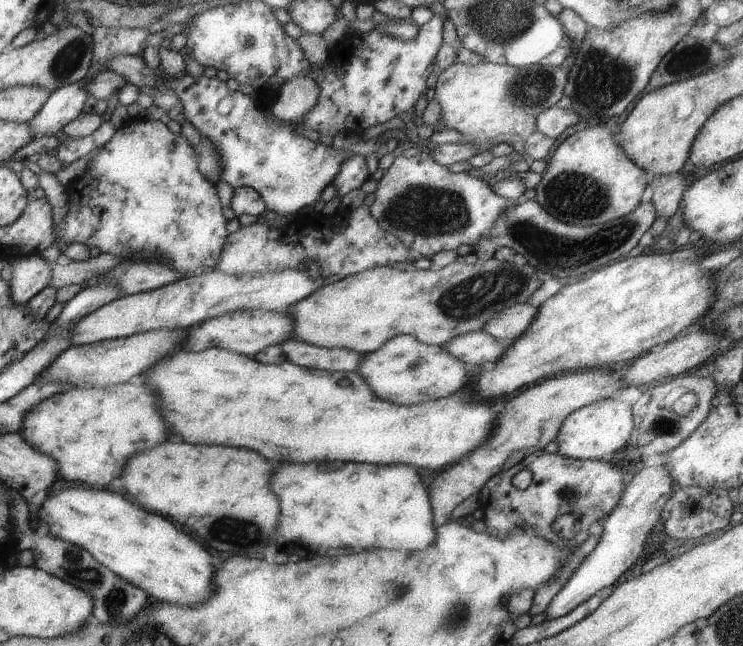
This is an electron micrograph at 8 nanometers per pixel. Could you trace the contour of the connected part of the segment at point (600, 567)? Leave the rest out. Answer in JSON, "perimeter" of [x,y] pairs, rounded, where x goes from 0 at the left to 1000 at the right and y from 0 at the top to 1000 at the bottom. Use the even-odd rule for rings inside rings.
{"perimeter":[[[896,718],[867,723],[855,734],[832,777],[832,783],[824,789],[824,796],[814,802],[812,825],[802,844],[802,851],[781,873],[778,882],[770,889],[770,895],[759,904],[759,910],[746,923],[738,937],[735,958],[754,957],[783,932],[789,932],[802,916],[808,916],[816,907],[829,907],[830,898],[861,864],[869,833],[879,820],[884,808],[894,805],[899,777],[911,751],[902,737]]]}

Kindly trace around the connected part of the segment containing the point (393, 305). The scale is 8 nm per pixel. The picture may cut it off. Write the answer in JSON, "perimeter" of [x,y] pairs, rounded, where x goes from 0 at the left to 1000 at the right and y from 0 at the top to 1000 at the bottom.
{"perimeter":[[[661,399],[643,401],[637,410],[611,404],[594,416],[583,418],[557,415],[542,420],[510,413],[444,432],[417,458],[389,475],[389,485],[396,492],[396,514],[390,517],[390,525],[427,537],[478,542],[489,550],[514,539],[517,529],[536,519],[555,519],[563,529],[595,536],[606,529],[611,520],[622,520],[624,514],[649,512],[654,498],[678,477],[686,477],[694,469],[709,469],[711,461],[724,449],[728,438],[721,426],[724,420],[713,410],[707,412],[711,415],[700,415],[690,406],[673,406]]]}

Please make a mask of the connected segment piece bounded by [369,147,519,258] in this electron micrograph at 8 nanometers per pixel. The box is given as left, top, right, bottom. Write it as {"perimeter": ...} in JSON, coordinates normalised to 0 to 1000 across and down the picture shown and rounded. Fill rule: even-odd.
{"perimeter":[[[575,228],[533,241],[529,254],[518,263],[505,296],[503,314],[497,319],[509,350],[541,372],[546,384],[565,390],[580,399],[594,387],[614,387],[624,378],[638,381],[649,365],[654,368],[665,353],[665,344],[676,334],[678,325],[697,319],[697,310],[686,310],[668,300],[659,285],[630,265],[611,268],[603,257],[590,254]]]}

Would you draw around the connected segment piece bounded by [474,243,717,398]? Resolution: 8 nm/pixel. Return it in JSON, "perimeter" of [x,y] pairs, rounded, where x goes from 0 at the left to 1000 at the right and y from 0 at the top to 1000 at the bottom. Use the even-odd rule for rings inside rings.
{"perimeter":[[[942,376],[938,382],[915,384],[894,393],[841,396],[782,429],[773,440],[759,440],[723,477],[721,495],[716,495],[700,523],[685,529],[678,551],[662,563],[662,573],[646,570],[646,588],[638,601],[649,616],[676,615],[724,588],[758,577],[848,560],[872,546],[878,536],[904,528],[918,511],[935,508],[946,491],[952,491],[958,467],[965,466],[960,418],[942,412],[942,404],[958,387],[958,382]]]}

